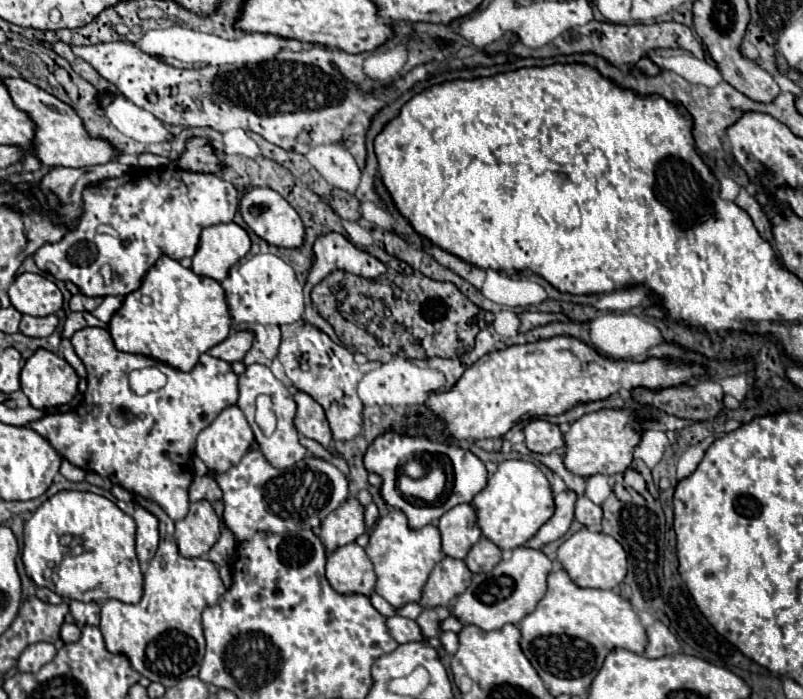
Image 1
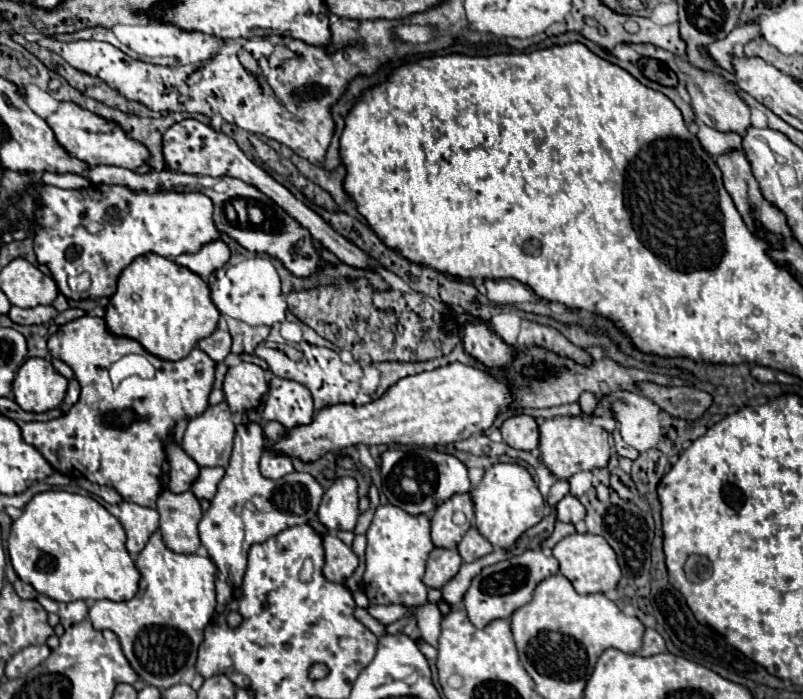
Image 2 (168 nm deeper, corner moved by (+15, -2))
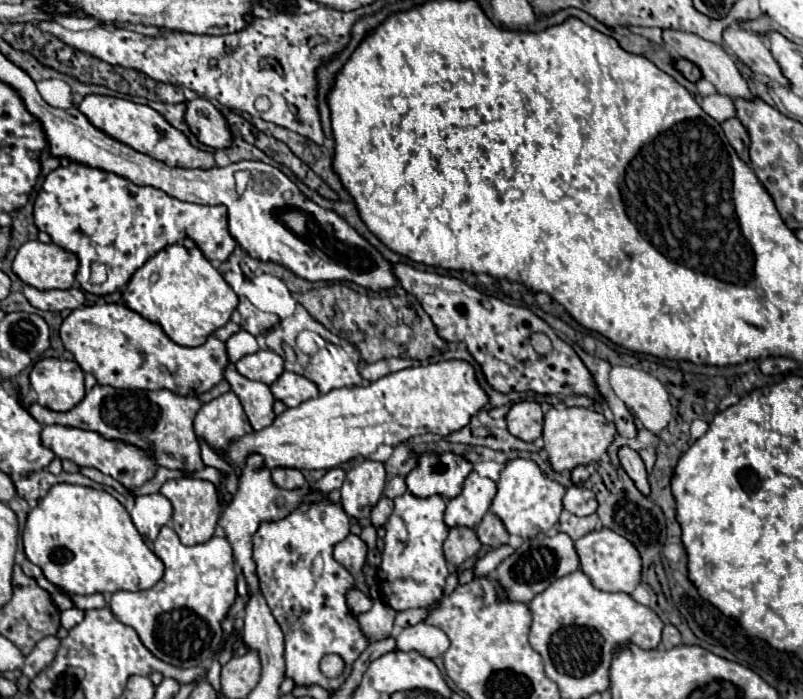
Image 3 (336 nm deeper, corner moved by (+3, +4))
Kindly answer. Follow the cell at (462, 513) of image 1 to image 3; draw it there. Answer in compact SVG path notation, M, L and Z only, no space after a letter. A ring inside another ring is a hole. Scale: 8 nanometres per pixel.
M472 470L466 476L460 496L448 500L446 504L446 514L444 514L446 526L474 528L488 512L494 496L496 496L496 482Z

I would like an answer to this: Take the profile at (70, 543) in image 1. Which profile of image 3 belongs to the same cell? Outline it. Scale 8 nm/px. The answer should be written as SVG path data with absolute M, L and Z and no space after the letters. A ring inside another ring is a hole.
M78 484L52 486L38 506L28 514L22 542L28 560L40 566L44 576L68 594L146 590L164 576L164 562L146 546L126 508L106 490L94 490Z

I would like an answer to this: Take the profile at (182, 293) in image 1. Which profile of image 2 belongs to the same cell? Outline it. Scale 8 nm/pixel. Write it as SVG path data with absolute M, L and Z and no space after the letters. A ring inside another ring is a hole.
M144 254L140 258L136 258L118 278L118 290L116 294L110 298L110 304L106 306L106 326L112 334L116 336L128 336L136 342L140 342L144 346L146 352L150 352L156 358L162 360L182 360L186 358L194 346L210 336L216 330L220 312L216 310L216 306L210 300L210 290L208 284L194 272L190 272L188 268L182 268L178 264L174 264L168 258L162 258L158 254Z

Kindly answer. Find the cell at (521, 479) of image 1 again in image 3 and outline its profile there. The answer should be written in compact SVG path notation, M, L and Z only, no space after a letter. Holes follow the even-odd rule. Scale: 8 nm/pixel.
M516 458L508 462L506 468L502 470L498 480L498 492L492 500L490 510L504 522L510 534L516 534L522 538L534 538L540 532L548 532L558 522L564 510L562 506L564 492L566 488L554 480L548 480L536 462Z

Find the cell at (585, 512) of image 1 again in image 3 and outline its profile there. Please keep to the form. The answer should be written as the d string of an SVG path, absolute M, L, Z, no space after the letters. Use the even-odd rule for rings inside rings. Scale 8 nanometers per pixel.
M574 484L566 490L564 508L568 512L572 512L574 516L590 516L590 514L596 512L598 504L596 504L596 496L594 496L592 490Z

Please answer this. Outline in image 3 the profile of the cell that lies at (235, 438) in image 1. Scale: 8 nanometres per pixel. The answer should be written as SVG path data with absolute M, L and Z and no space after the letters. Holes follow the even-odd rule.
M226 392L208 404L202 404L194 418L196 436L206 440L212 448L226 450L228 442L252 432L244 408L234 392Z

